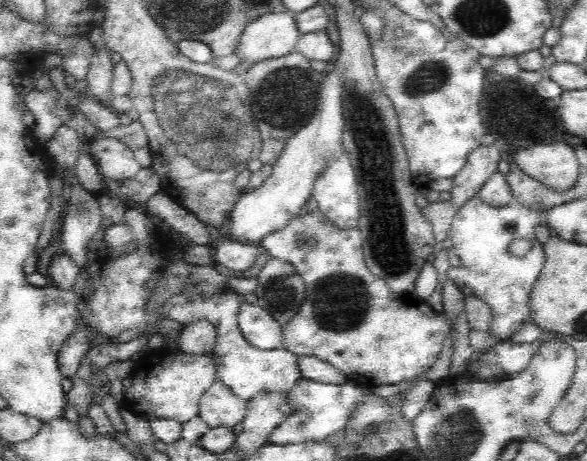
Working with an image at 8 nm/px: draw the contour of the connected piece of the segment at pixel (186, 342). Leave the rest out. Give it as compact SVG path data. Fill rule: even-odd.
M205 320L184 325L177 336L178 348L186 354L213 354L216 341L216 329Z

